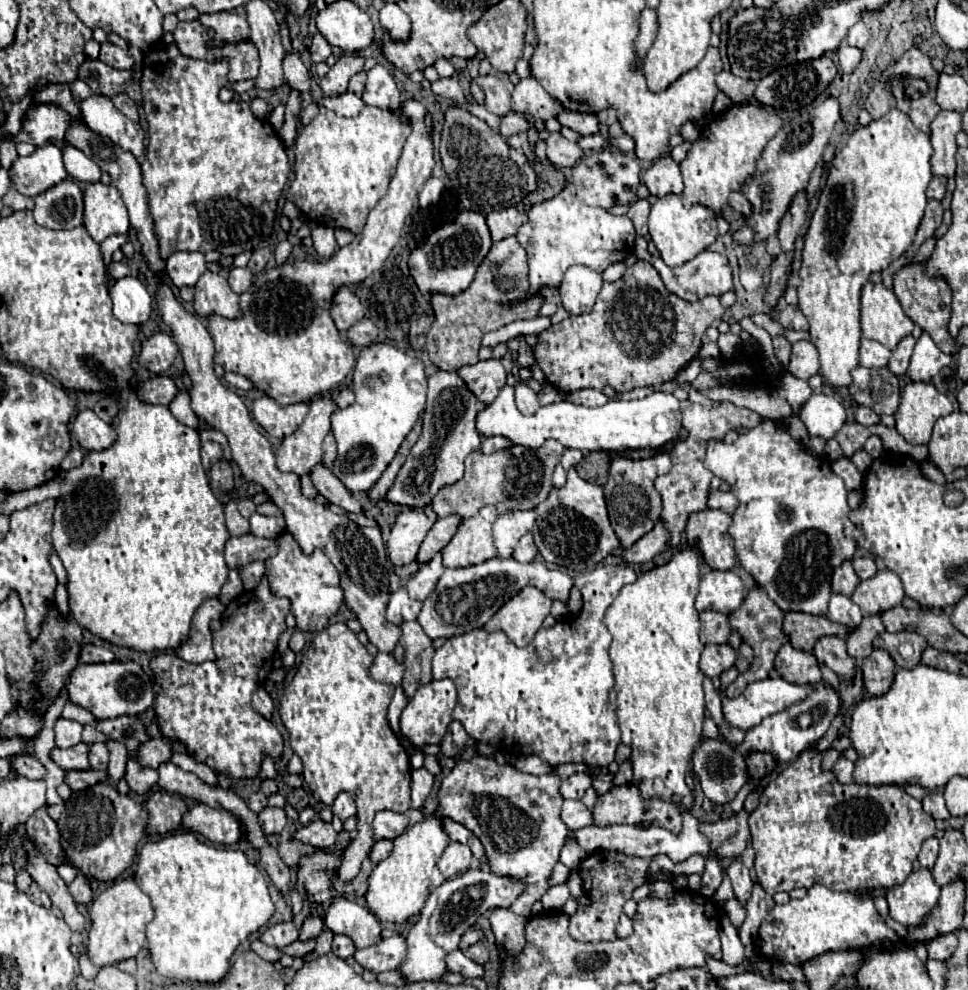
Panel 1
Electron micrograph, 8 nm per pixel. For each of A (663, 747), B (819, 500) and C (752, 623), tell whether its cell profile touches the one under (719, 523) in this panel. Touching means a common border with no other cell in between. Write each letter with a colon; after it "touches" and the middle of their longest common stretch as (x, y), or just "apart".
A: touches (695, 551)
B: touches (732, 539)
C: apart

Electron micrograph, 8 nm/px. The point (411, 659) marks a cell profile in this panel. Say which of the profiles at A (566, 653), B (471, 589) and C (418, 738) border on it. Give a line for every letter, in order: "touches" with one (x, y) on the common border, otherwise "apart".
A: touches (431, 666)
B: touches (423, 630)
C: touches (419, 687)

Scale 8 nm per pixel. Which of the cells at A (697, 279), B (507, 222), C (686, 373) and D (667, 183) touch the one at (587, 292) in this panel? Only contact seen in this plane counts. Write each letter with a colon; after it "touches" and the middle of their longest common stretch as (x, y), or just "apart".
A: apart
B: apart
C: apart
D: apart

